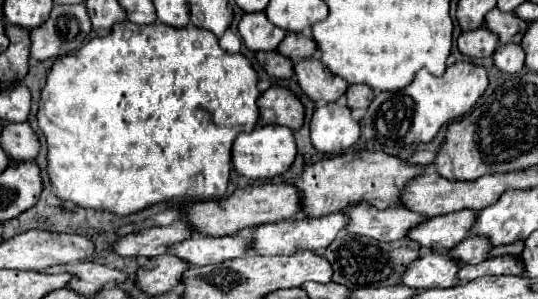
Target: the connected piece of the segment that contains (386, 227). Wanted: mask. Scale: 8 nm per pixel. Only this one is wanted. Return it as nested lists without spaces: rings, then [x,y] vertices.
[[[358,202],[354,206],[346,206],[342,210],[350,218],[346,230],[350,234],[374,238],[378,242],[394,242],[406,236],[406,230],[414,228],[416,224],[428,220],[422,214],[414,214],[404,208],[388,208],[388,210],[378,210],[366,202]]]

